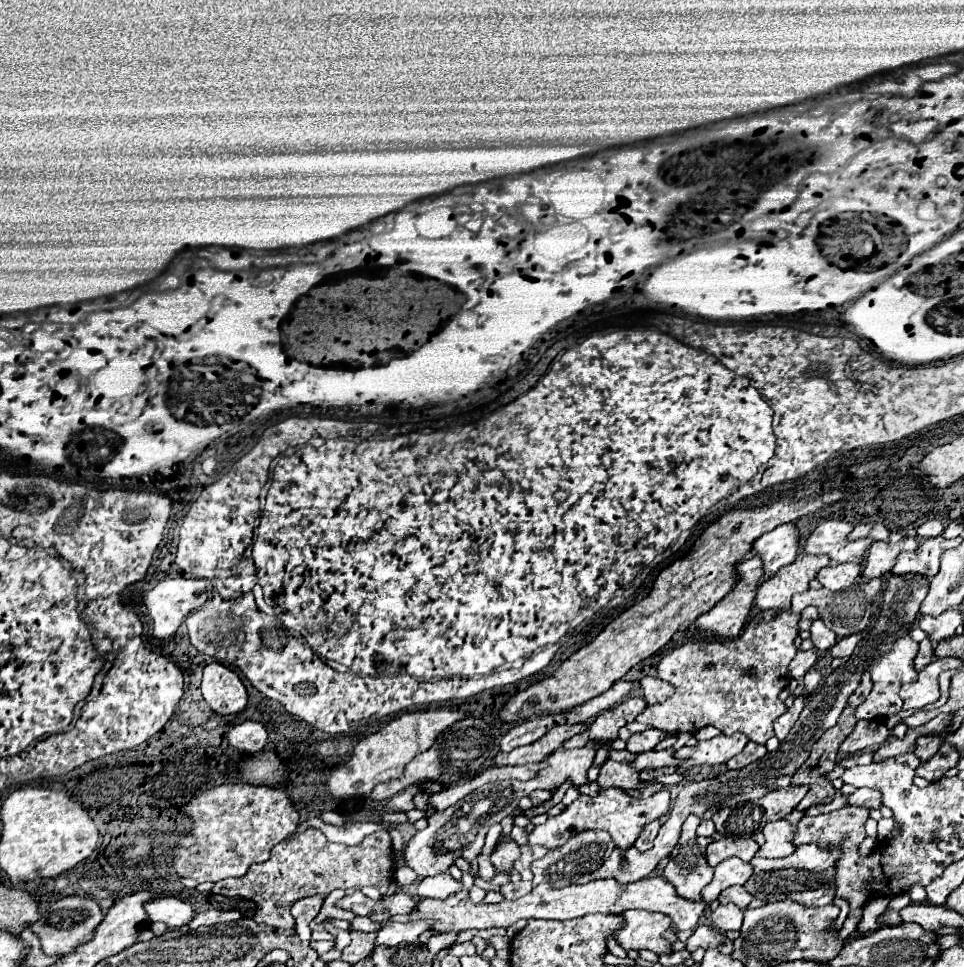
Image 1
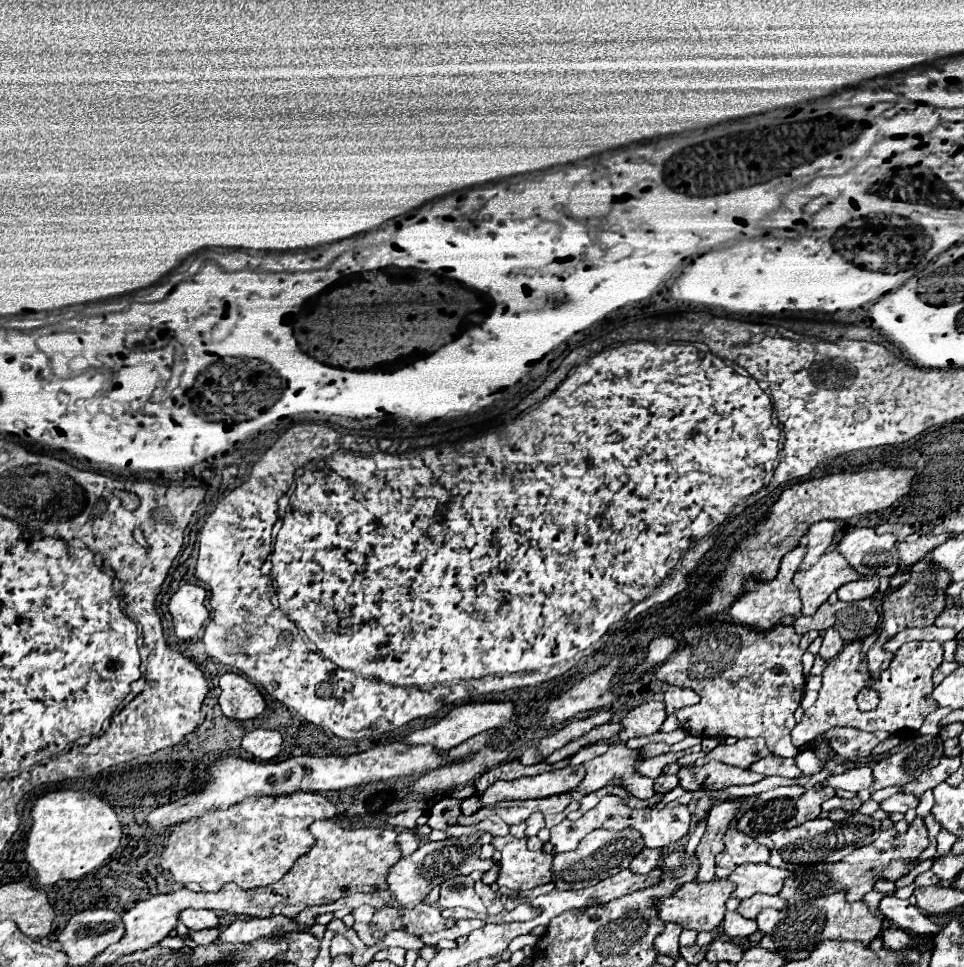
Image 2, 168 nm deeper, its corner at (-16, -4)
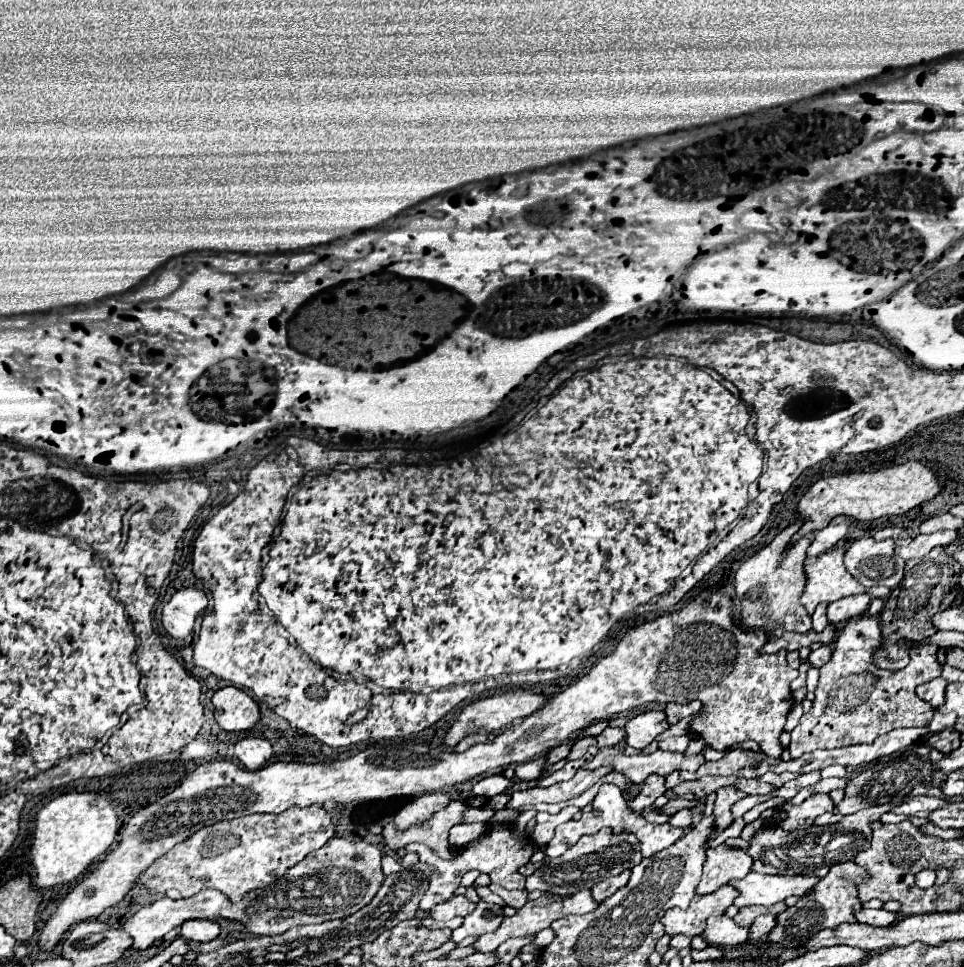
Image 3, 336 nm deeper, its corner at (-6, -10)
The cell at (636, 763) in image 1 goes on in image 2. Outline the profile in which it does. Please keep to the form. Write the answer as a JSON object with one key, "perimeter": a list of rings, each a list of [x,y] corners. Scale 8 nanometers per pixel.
{"perimeter":[[[708,762],[704,766],[682,766],[678,778],[686,790],[722,790],[732,784],[756,784],[764,776],[728,764]]]}

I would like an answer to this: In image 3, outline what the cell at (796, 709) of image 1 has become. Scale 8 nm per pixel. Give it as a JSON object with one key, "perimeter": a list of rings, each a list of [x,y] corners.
{"perimeter":[[[870,616],[852,618],[840,630],[834,642],[834,652],[828,664],[820,668],[820,680],[812,710],[806,712],[798,726],[792,730],[788,752],[792,758],[800,758],[804,752],[816,748],[840,748],[850,744],[870,744],[878,736],[894,728],[928,726],[934,710],[916,696],[916,686],[940,676],[942,666],[936,658],[934,644],[910,648],[910,664],[900,672],[880,670],[870,660],[870,650],[876,646],[876,634],[880,628],[870,624]]]}

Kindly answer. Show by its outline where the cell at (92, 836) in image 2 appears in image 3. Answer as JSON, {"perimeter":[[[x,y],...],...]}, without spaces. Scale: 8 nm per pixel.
{"perimeter":[[[94,792],[60,794],[36,814],[30,862],[36,868],[36,888],[52,888],[80,876],[100,854],[104,854],[118,832],[118,816],[110,802]]]}

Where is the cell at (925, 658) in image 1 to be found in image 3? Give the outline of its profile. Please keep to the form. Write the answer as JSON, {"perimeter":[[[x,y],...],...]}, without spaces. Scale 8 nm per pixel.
{"perimeter":[[[938,676],[938,678],[934,678],[934,680],[930,680],[930,682],[926,682],[926,684],[920,684],[918,688],[916,688],[916,694],[922,698],[922,700],[926,700],[928,704],[932,704],[932,708],[936,708],[938,704],[942,704],[942,700],[944,700],[944,688],[946,688],[946,680],[942,678],[942,676]]]}

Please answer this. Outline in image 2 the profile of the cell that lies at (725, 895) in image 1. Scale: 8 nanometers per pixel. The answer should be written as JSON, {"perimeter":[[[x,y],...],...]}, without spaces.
{"perimeter":[[[756,894],[752,898],[746,898],[740,902],[738,906],[738,914],[748,918],[748,920],[754,920],[758,916],[758,912],[762,908],[778,908],[778,910],[784,910],[788,906],[788,902],[780,896],[764,896],[764,894]]]}

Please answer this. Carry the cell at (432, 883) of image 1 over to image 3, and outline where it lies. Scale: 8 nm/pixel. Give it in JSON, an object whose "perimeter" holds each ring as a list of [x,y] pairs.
{"perimeter":[[[454,894],[452,898],[436,904],[432,910],[430,910],[430,916],[434,920],[450,920],[454,916],[468,916],[472,910],[476,908],[474,902],[470,902],[464,894]]]}

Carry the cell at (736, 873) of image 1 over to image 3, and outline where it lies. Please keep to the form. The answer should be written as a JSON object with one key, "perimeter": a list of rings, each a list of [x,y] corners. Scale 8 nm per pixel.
{"perimeter":[[[750,872],[742,880],[730,880],[730,886],[738,890],[734,904],[742,908],[750,904],[772,906],[784,902],[788,896],[802,896],[816,882],[816,876],[766,876]]]}

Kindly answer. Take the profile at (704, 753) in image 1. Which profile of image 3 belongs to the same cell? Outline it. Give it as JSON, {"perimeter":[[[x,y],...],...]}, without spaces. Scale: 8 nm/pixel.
{"perimeter":[[[734,748],[724,754],[718,762],[704,762],[696,772],[690,776],[684,776],[682,780],[692,780],[692,778],[702,778],[708,774],[720,774],[720,776],[736,776],[736,778],[756,778],[770,770],[766,762],[766,754],[762,752],[752,752],[752,750],[742,750]]]}

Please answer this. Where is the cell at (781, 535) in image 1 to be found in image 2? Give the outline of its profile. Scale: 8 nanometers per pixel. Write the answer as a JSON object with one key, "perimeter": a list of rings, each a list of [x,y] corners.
{"perimeter":[[[824,520],[810,526],[808,534],[802,538],[802,544],[808,546],[808,554],[804,556],[802,568],[808,568],[816,564],[816,560],[826,552],[826,548],[832,544],[834,534],[840,530],[840,524],[836,520]]]}

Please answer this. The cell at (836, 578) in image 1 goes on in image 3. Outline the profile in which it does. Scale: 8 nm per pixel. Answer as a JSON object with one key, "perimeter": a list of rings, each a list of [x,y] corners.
{"perimeter":[[[858,594],[858,596],[846,596],[842,600],[836,600],[828,606],[828,620],[838,624],[838,622],[846,622],[854,616],[860,616],[868,604],[870,604],[870,594]]]}

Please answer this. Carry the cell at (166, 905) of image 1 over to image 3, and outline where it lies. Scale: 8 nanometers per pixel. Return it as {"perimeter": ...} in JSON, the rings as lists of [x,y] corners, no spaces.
{"perimeter":[[[186,920],[180,926],[180,936],[194,942],[208,942],[220,934],[220,926],[212,920]]]}

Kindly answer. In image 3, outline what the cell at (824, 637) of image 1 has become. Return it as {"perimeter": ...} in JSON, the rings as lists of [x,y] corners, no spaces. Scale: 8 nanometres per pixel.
{"perimeter":[[[820,646],[820,648],[816,648],[816,650],[810,652],[808,662],[810,662],[812,666],[820,668],[822,664],[826,664],[826,660],[830,660],[830,656],[832,656],[832,648],[830,648],[830,646]]]}

